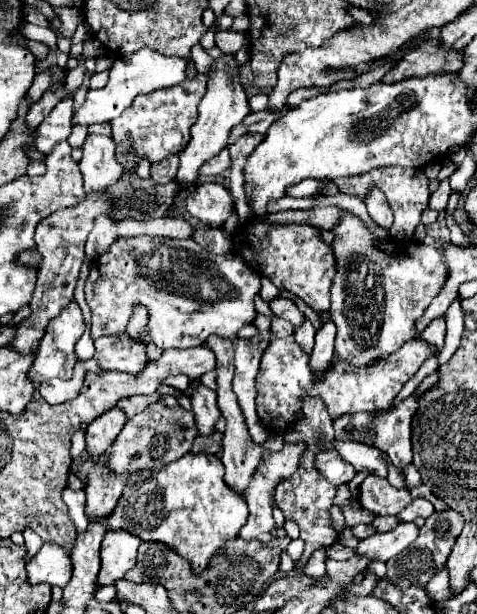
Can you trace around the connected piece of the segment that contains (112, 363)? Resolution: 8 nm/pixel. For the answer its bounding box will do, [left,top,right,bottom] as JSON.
[95,336,145,374]

